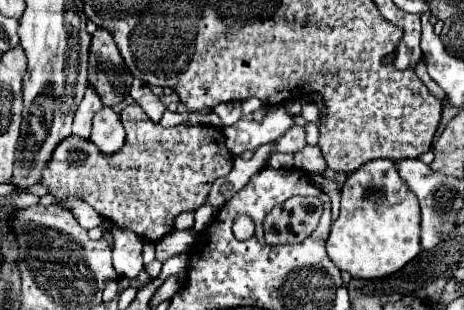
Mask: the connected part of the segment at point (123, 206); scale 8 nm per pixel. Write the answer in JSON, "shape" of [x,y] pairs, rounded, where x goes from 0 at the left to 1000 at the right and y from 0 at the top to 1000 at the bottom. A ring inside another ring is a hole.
{"shape":[[[287,332],[274,339],[256,368],[269,423],[274,461],[261,487],[244,500],[226,500],[200,474],[196,455],[175,455],[170,442],[144,442],[114,487],[114,526],[97,539],[93,597],[106,603],[106,623],[136,642],[149,629],[166,629],[188,648],[218,700],[248,726],[265,726],[287,739],[304,771],[321,771],[330,784],[347,777],[377,739],[377,700],[394,681],[425,681],[450,629],[459,584],[476,565],[489,565],[502,545],[502,500],[485,481],[481,416],[455,403],[377,403],[347,410],[330,397],[313,358]]]}

